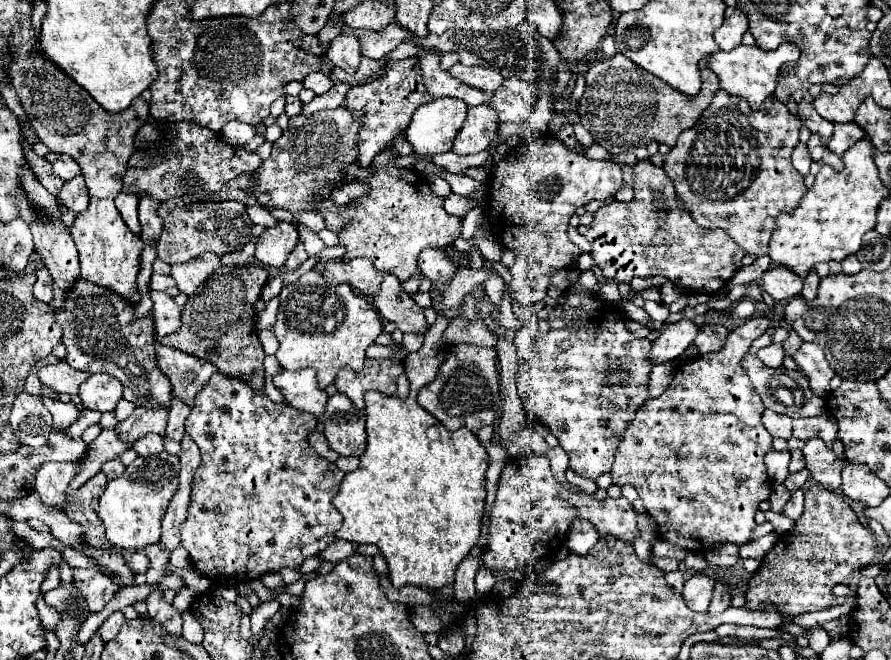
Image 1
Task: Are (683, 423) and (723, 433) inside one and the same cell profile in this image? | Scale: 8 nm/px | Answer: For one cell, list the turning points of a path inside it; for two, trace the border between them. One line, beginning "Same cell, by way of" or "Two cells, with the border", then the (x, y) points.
Same cell, by way of (703, 432)

